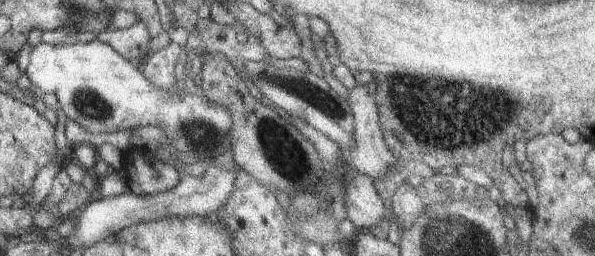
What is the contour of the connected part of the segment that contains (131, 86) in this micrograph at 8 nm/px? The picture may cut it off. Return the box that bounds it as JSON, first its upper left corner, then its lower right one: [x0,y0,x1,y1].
[25,39,231,165]

